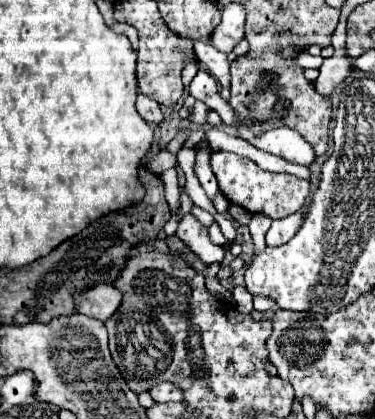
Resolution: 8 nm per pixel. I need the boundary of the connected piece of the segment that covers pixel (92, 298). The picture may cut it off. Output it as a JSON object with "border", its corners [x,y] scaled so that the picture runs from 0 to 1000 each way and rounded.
{"border":[[[251,683],[229,702],[208,702],[208,745],[256,759],[288,764],[325,726],[325,697],[304,683]]]}

